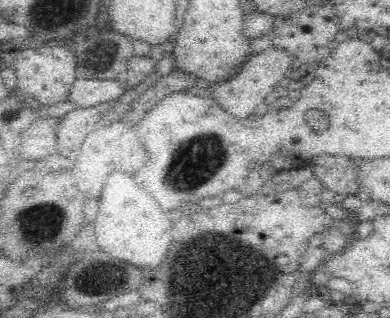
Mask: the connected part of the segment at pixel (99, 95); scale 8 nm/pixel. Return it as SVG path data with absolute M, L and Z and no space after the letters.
M77 78L71 86L68 100L80 107L89 108L103 102L113 102L125 91L117 80Z

